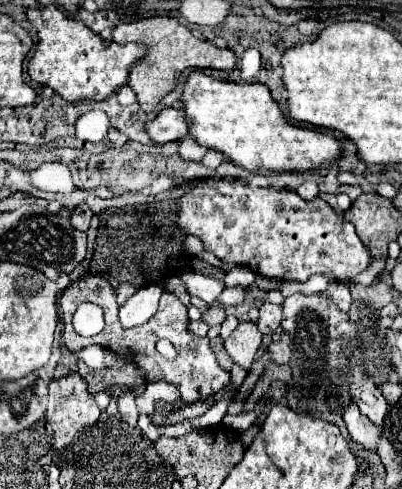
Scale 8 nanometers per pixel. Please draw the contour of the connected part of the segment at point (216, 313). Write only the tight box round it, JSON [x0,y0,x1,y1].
[201,305,227,325]

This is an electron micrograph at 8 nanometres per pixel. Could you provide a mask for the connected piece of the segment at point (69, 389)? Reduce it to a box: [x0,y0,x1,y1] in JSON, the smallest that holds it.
[45,371,101,451]

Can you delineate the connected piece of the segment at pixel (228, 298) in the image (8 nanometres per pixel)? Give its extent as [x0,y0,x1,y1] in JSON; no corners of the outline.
[221,287,245,305]

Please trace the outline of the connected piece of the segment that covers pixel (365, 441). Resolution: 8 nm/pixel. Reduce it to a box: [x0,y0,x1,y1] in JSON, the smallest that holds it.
[343,401,379,449]

